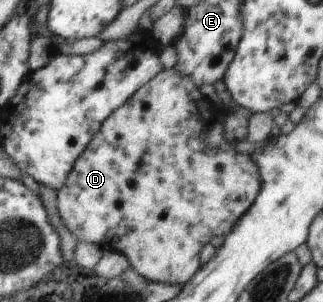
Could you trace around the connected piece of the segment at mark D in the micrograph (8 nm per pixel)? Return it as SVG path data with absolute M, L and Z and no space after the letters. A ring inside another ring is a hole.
M175 68L163 69L101 124L98 134L93 136L89 146L85 148L85 152L77 158L73 170L69 172L65 186L59 192L56 192L59 216L67 230L77 237L77 241L98 245L103 252L107 250L120 251L128 259L135 272L143 278L147 278L151 283L184 286L187 282L190 282L201 266L201 250L209 244L214 236L227 236L233 230L233 226L237 226L237 222L244 217L245 212L257 200L257 194L261 190L261 176L259 176L257 164L248 155L239 154L225 136L225 113L224 109L216 106L201 94L197 84L193 84L193 80L189 76L179 74ZM188 120L193 120L195 126L201 130L199 136L186 135L186 122Z

